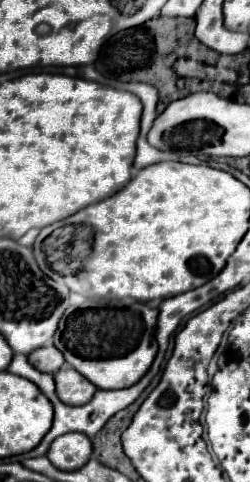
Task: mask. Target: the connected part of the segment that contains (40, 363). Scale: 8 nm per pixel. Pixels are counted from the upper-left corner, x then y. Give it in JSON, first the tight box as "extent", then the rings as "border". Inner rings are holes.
{"extent":[27,345,65,373],"border":[[[45,345],[45,347],[35,349],[33,353],[27,355],[27,359],[29,359],[29,363],[31,363],[35,369],[39,369],[39,371],[43,371],[43,373],[55,373],[55,371],[59,371],[61,365],[65,363],[63,355],[61,355],[53,345]]]}

